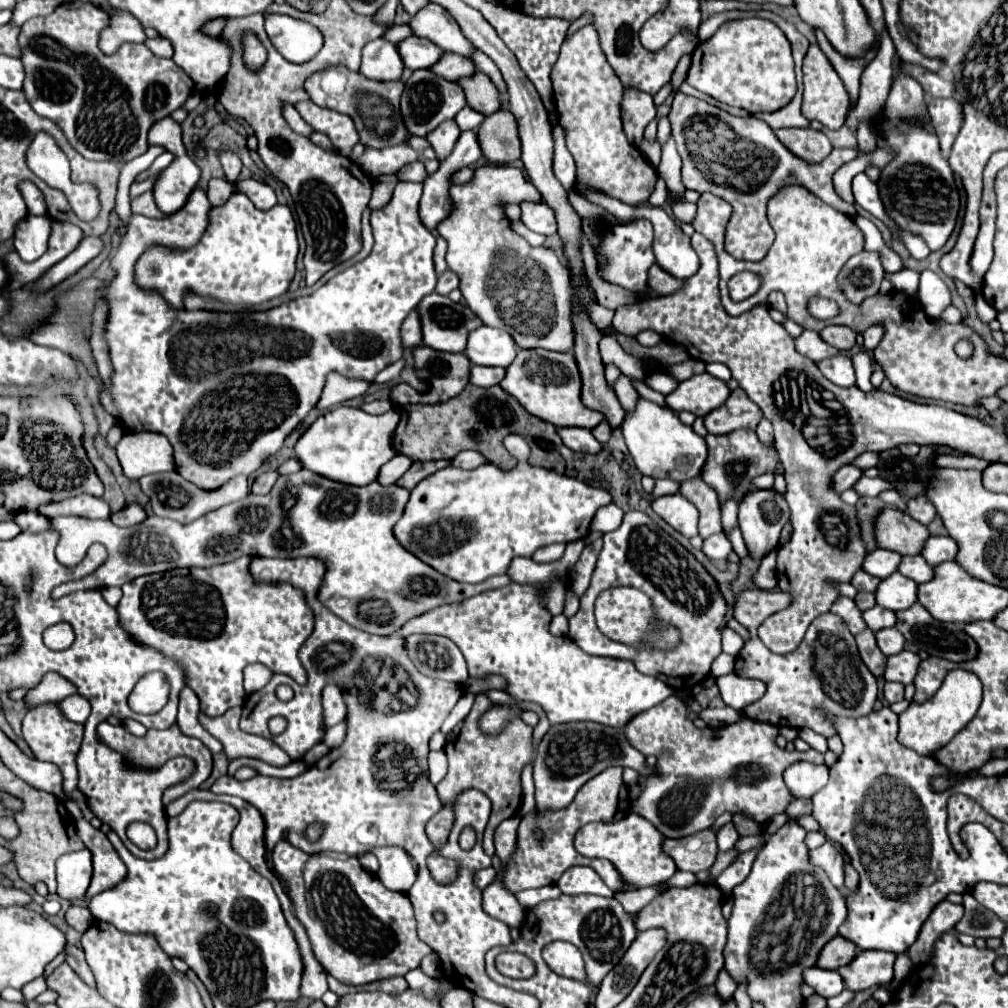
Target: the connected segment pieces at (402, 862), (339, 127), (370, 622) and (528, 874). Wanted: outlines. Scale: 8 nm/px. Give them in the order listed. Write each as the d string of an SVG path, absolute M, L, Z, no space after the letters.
M386 846L386 848L372 848L368 854L374 854L380 862L378 878L382 884L390 890L408 892L408 888L414 884L414 870L406 858L406 852L398 846Z
M300 102L296 104L296 110L316 132L328 136L334 144L334 150L342 156L348 156L352 146L360 140L352 118L346 114L330 108L320 108L314 102Z
M126 434L118 444L116 454L124 474L132 480L140 478L138 484L150 498L152 510L158 516L148 516L144 522L130 528L118 528L110 520L74 520L74 516L52 518L52 526L60 532L60 540L100 542L108 550L108 560L94 574L54 588L52 598L56 600L80 590L122 586L136 576L166 572L172 568L208 568L226 564L244 554L264 558L308 556L320 558L326 566L324 580L318 588L318 600L322 606L354 628L386 636L396 632L410 618L440 604L460 602L474 594L504 586L504 576L492 576L480 584L454 582L404 550L392 534L392 526L400 520L408 502L410 492L404 488L380 486L378 482L370 482L368 486L348 486L322 478L314 472L300 470L298 474L280 476L270 494L264 496L248 496L250 490L246 476L236 476L222 488L204 492L174 472L172 446L160 434Z
M612 766L612 768L604 770L604 774L598 774L592 780L588 780L580 788L580 794L576 794L576 798L566 808L542 818L540 826L544 832L544 846L538 846L532 838L532 826L536 822L536 812L526 814L518 826L518 842L516 842L516 850L506 866L504 886L508 886L508 890L512 890L512 894L516 894L526 888L540 888L546 884L556 884L566 868L582 864L582 866L594 868L612 890L624 890L626 886L624 886L624 882L620 882L620 876L616 874L616 868L612 864L604 864L604 860L584 858L582 854L576 852L574 834L578 828L582 828L588 822L598 822L598 820L610 822L616 818L618 812L628 812L628 808L630 808L630 798L628 798L628 788L622 782L622 768Z

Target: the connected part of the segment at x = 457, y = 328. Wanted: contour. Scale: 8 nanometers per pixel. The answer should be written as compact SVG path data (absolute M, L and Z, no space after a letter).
M436 292L422 298L416 312L422 324L422 342L440 352L462 352L468 332L482 326L468 306L456 304Z

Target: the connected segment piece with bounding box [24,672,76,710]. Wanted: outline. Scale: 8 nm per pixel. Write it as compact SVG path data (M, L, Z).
M48 672L34 690L28 690L28 694L24 696L24 704L26 710L32 710L32 706L42 706L44 702L60 702L74 692L76 688L66 678L56 672Z

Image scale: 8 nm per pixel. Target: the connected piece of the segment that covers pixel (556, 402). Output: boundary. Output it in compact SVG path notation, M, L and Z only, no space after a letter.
M518 350L512 366L506 368L506 378L500 388L512 394L532 416L550 422L554 426L580 426L592 430L604 416L586 408L580 402L580 372L570 352L548 352L548 350Z

